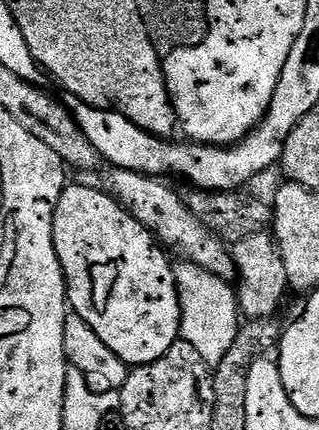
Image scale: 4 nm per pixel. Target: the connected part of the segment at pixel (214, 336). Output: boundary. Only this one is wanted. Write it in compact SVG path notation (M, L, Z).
M180 260L174 271L181 307L179 336L197 351L197 355L201 355L201 359L205 359L207 366L213 367L225 359L229 347L233 347L233 339L237 339L239 334L241 314L236 286L205 271L205 267L194 265L192 261Z

